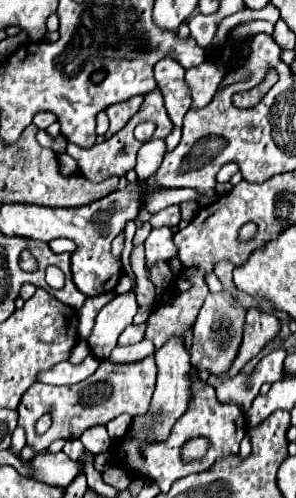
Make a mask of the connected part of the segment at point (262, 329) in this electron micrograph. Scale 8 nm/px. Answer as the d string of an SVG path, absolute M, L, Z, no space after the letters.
M250 309L246 313L246 323L244 323L244 333L242 333L242 345L238 349L236 361L232 361L230 369L220 373L220 379L234 377L240 373L240 369L250 361L280 329L280 321L274 315L262 313L258 309Z

